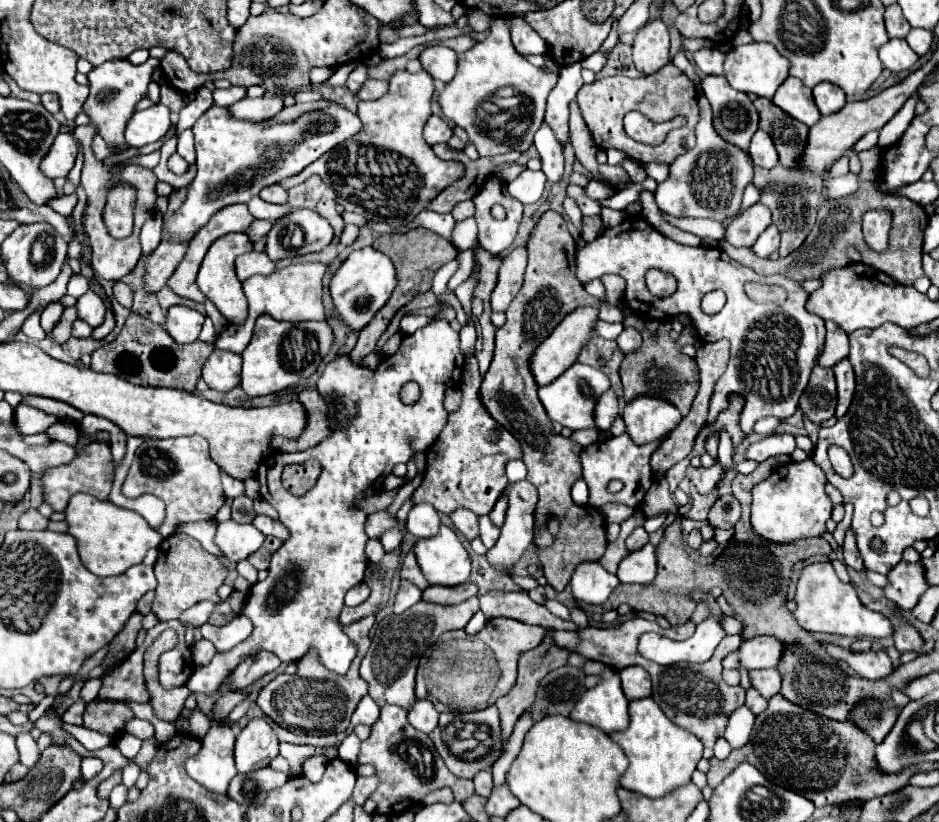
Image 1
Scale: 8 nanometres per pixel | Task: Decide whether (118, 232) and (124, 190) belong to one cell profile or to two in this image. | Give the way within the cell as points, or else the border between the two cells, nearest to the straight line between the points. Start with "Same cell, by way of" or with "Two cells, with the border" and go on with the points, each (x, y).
Same cell, by way of (123, 233)

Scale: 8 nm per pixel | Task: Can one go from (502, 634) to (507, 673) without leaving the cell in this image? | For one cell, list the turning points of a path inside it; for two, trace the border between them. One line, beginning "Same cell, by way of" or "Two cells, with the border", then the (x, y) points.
Same cell, by way of (506, 653)

